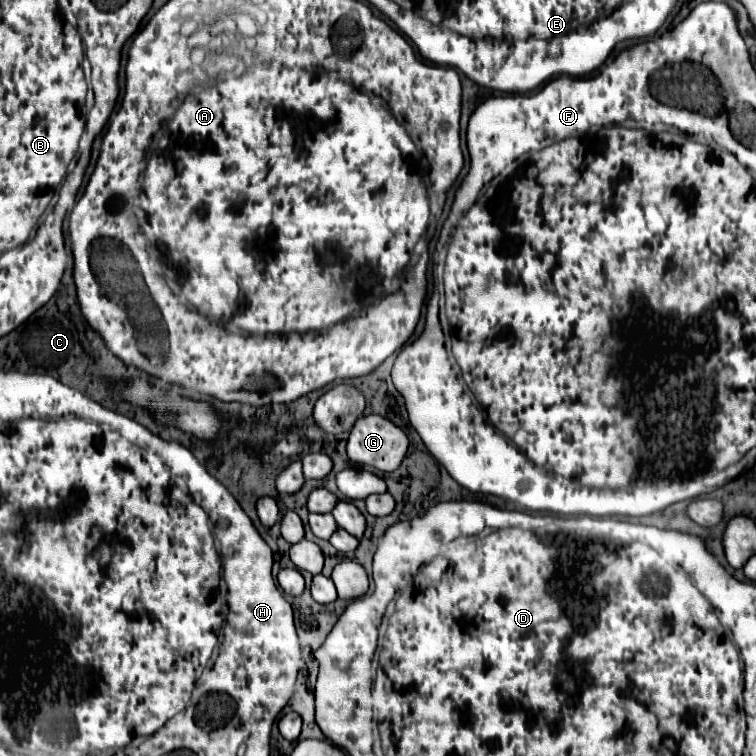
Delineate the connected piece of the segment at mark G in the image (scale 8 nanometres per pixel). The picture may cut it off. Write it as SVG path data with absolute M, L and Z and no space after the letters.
M379 414L361 416L355 422L355 426L349 434L349 442L347 442L347 454L349 454L351 462L367 464L367 466L373 466L381 472L397 470L407 454L407 448L409 448L409 440L405 436L405 432L397 424L393 424L389 418L379 416Z

